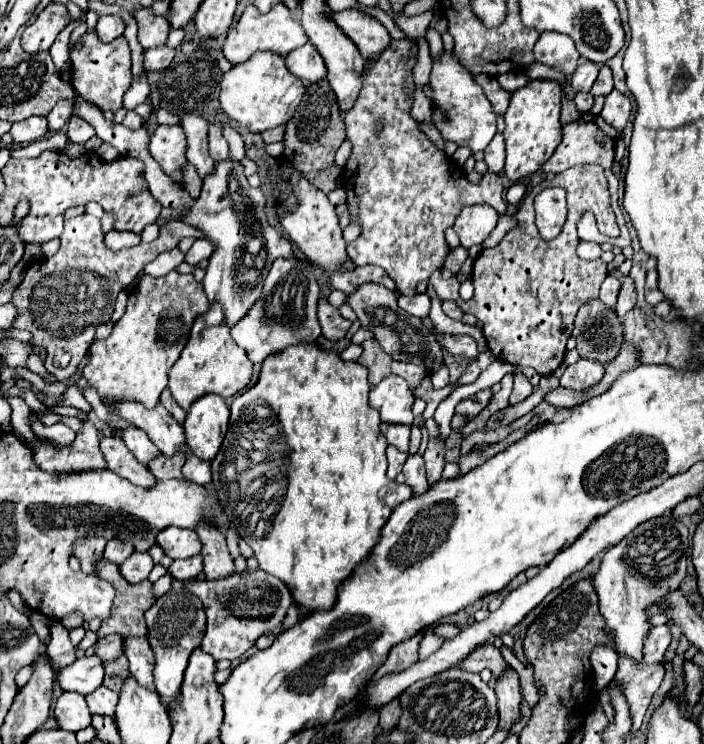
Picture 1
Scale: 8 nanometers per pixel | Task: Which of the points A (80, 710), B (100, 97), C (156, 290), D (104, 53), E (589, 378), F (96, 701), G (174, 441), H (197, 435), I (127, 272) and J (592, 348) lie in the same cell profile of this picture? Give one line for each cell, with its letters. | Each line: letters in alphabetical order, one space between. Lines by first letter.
A
B D
C
E
F
G
H
I
J

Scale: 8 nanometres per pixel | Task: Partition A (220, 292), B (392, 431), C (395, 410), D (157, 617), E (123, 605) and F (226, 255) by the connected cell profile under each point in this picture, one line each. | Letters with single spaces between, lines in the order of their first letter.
A F
B
C
D
E

